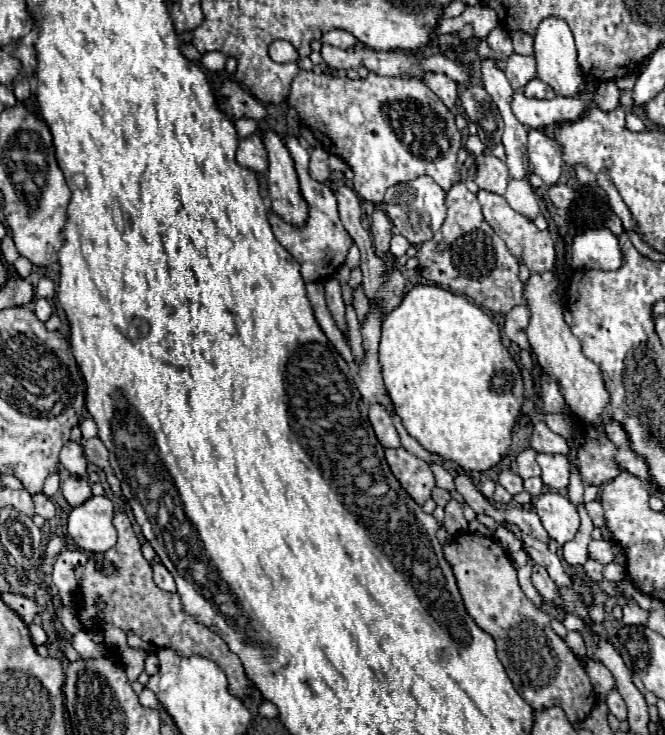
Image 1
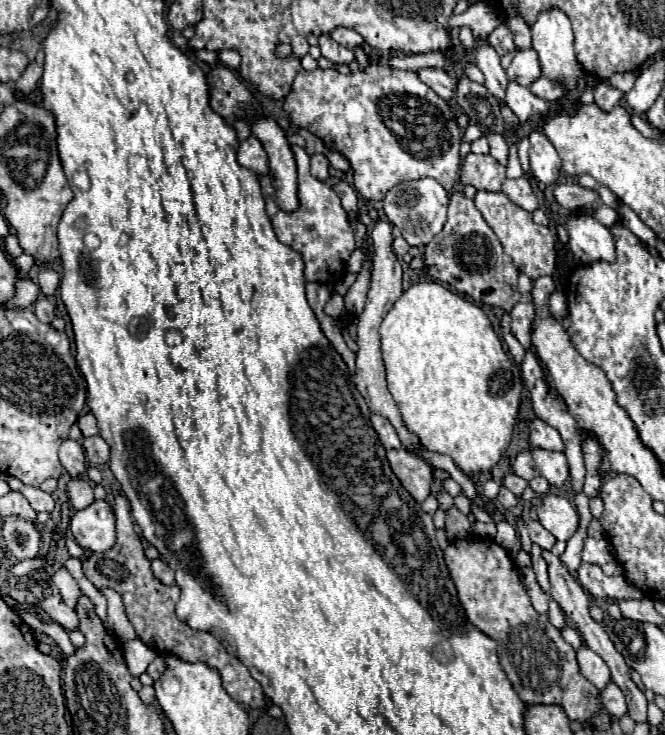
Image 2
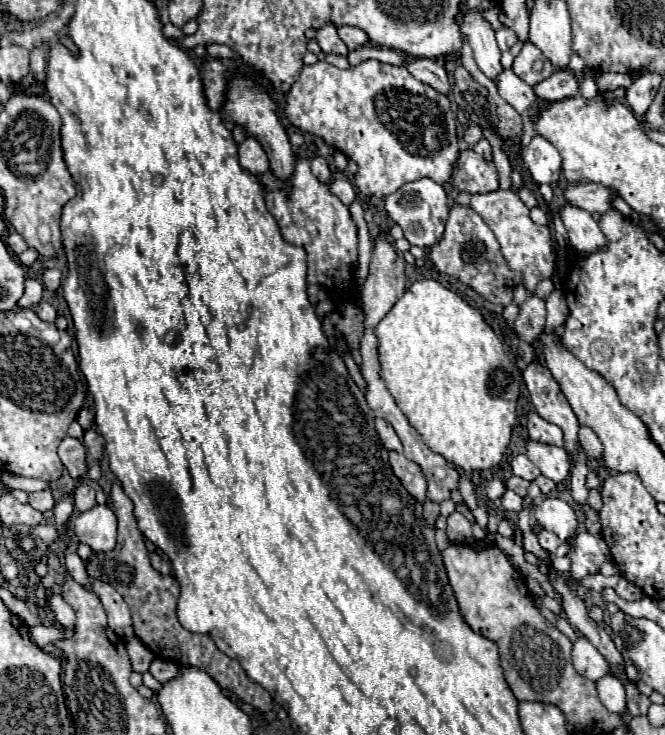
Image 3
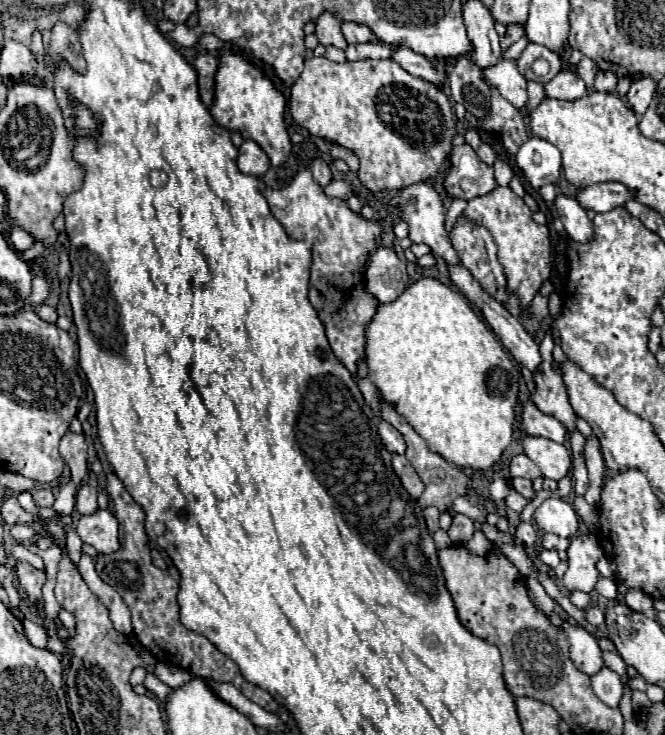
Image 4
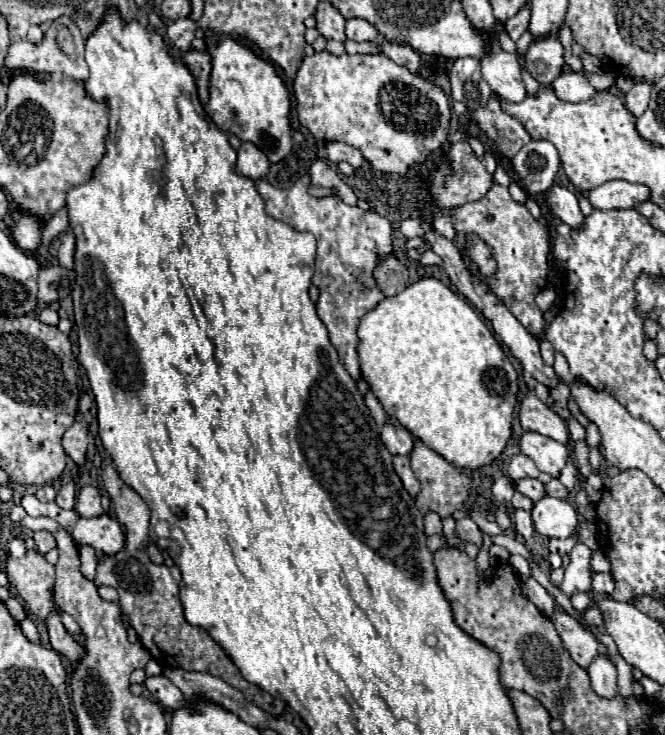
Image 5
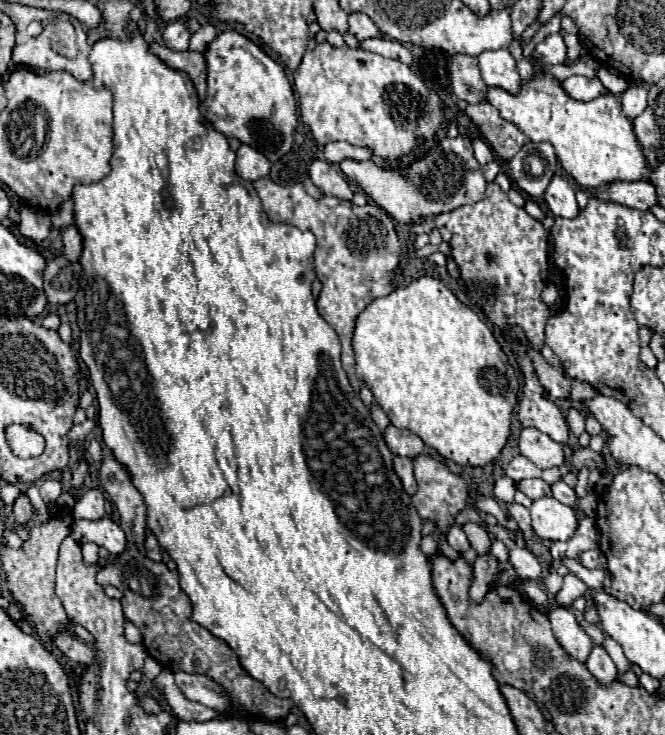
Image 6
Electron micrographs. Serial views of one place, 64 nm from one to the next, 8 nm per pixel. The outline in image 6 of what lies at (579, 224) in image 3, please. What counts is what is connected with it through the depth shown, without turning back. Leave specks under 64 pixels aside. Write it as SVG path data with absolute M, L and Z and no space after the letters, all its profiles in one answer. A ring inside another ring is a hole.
M554 174L554 178L550 180L550 184L544 192L544 200L546 200L548 208L554 212L554 216L572 218L578 212L578 204L576 204L576 198L574 198L574 188L560 174Z

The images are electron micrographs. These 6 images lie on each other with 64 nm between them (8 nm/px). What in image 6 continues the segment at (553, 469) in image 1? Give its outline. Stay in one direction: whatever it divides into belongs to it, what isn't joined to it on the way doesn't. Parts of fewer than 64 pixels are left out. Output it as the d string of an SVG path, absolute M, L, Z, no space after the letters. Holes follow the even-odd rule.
M522 428L518 438L518 448L522 456L532 460L542 470L564 464L562 444L554 442L550 436L542 434L536 428Z

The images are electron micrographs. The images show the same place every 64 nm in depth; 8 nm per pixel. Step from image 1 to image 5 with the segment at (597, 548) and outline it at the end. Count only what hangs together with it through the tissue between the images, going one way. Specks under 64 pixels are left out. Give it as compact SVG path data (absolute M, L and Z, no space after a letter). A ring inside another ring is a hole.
M578 544L570 554L570 564L564 572L564 582L560 590L570 598L578 592L590 592L590 556L592 550L584 548L584 544Z

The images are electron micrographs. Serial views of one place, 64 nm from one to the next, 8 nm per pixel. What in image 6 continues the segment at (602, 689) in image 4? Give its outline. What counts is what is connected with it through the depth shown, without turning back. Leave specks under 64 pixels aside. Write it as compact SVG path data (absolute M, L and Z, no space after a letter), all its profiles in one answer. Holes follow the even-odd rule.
M598 644L592 646L592 652L590 652L588 660L586 660L586 666L600 680L600 684L610 684L616 678L616 674L618 674L612 658Z

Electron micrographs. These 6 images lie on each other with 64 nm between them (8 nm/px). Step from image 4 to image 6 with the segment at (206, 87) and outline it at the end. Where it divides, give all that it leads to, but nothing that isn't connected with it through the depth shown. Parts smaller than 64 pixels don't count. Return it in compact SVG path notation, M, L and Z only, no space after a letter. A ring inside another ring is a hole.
M152 42L150 52L154 56L158 56L166 66L188 74L198 92L198 98L204 100L204 96L206 96L206 60L200 52L190 52L190 50L174 52L160 42Z

